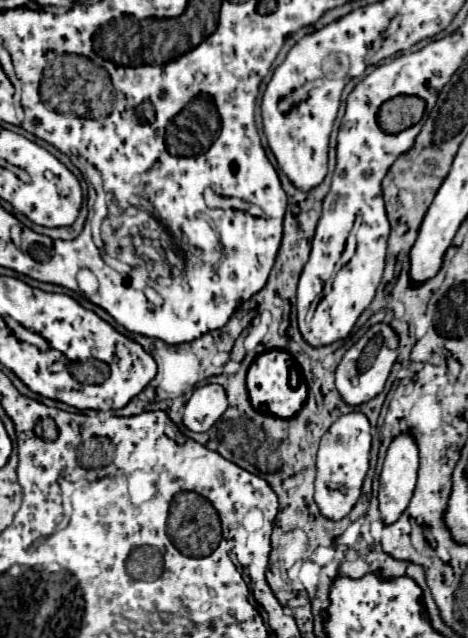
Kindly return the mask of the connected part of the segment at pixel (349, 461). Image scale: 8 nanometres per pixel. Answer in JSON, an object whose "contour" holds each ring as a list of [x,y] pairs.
{"contour":[[[350,412],[340,416],[330,430],[320,440],[318,462],[316,462],[316,494],[314,500],[320,512],[330,520],[342,520],[350,514],[354,504],[362,494],[362,482],[368,472],[370,460],[370,424],[368,418],[360,412]]]}

